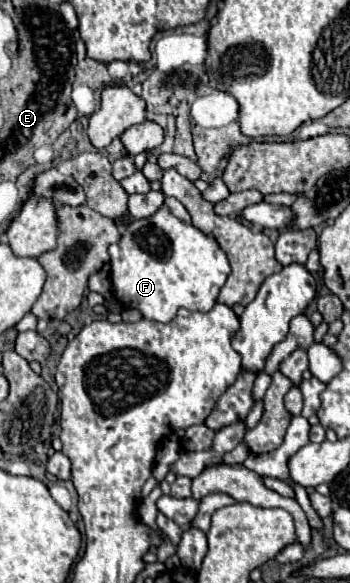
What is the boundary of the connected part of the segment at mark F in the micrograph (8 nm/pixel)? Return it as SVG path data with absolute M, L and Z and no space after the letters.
M162 205L152 217L128 225L122 239L110 245L114 295L124 307L138 309L144 319L170 323L180 307L210 311L230 273L228 257L212 235L180 221Z

